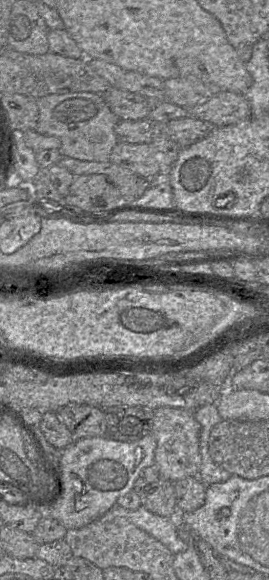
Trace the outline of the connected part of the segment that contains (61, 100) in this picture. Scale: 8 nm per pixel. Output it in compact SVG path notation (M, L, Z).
M73 92L50 94L36 98L38 121L35 131L60 139L62 157L84 161L106 162L119 142L115 126L119 118L111 111L101 94L94 92Z

